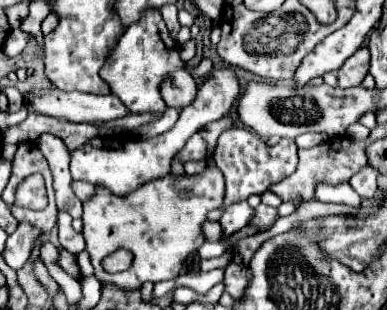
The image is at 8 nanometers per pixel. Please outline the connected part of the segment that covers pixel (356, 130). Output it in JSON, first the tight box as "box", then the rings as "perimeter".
{"box":[345,122,371,140],"perimeter":[[[357,122],[357,124],[351,124],[351,126],[349,126],[349,130],[347,130],[345,136],[347,136],[347,138],[353,138],[353,140],[367,140],[369,134],[371,134],[371,130],[365,128],[361,122]]]}

